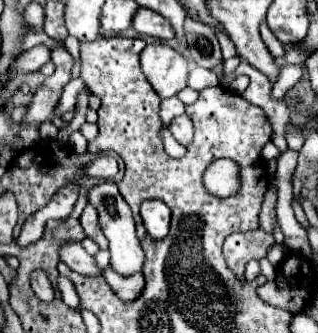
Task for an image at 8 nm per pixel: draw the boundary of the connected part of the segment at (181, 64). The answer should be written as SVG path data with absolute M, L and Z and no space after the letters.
M151 43L143 49L141 71L163 99L187 87L187 59L167 43Z

